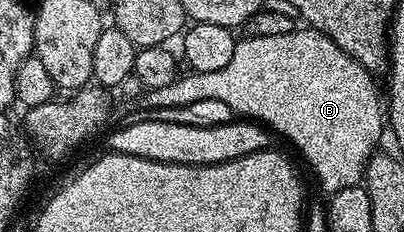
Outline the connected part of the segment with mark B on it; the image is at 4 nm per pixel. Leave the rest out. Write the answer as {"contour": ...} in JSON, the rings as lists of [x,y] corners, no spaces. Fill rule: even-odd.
{"contour":[[[309,26],[301,27],[296,29],[295,32],[270,32],[267,36],[250,36],[247,40],[239,39],[232,50],[232,59],[224,66],[220,66],[220,70],[187,71],[187,76],[186,73],[179,75],[178,79],[168,82],[168,86],[143,91],[140,96],[140,100],[143,100],[141,103],[147,108],[160,108],[188,106],[189,103],[201,102],[205,99],[224,102],[239,117],[249,118],[251,121],[265,126],[271,133],[277,134],[279,132],[284,139],[291,140],[298,147],[299,154],[310,163],[315,178],[322,183],[322,188],[326,191],[326,194],[333,194],[345,188],[361,185],[366,175],[366,163],[379,147],[378,139],[382,136],[382,128],[384,132],[384,104],[383,101],[382,104],[378,101],[378,88],[374,85],[375,77],[368,70],[364,70],[364,66],[360,66],[360,62],[356,62],[356,58],[344,54],[344,50],[340,50],[340,46],[336,46],[336,42],[328,39],[323,32],[316,32]]]}

